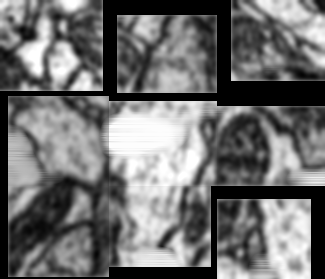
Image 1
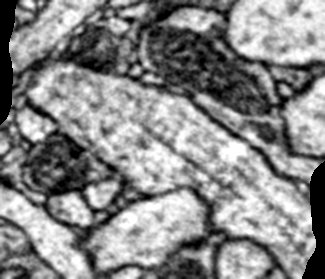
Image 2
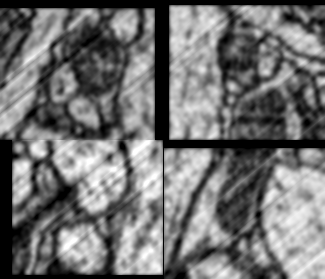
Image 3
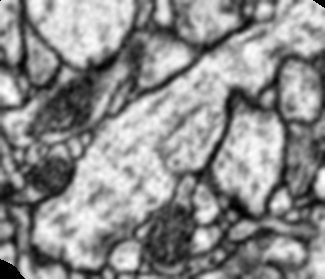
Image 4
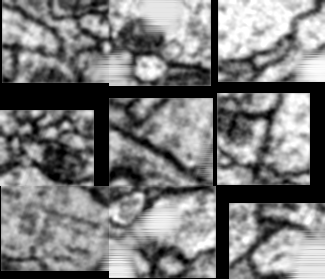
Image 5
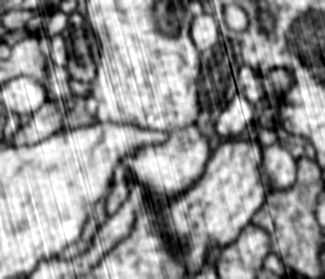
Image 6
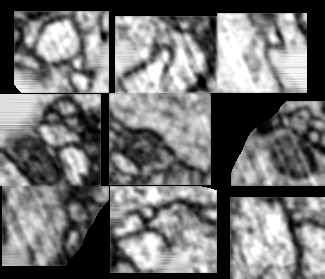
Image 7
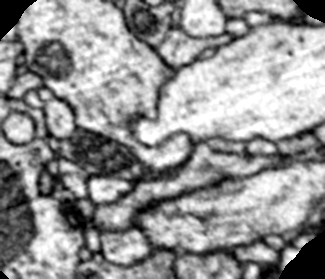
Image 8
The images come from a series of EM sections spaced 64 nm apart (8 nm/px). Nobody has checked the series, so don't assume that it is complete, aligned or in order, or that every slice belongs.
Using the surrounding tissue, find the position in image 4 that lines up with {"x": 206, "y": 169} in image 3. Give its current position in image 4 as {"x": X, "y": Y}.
{"x": 139, "y": 98}

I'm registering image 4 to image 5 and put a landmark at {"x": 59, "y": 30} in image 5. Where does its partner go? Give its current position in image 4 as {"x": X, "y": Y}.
{"x": 192, "y": 273}

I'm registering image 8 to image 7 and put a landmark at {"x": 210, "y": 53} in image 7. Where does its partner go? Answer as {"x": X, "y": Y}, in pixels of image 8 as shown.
{"x": 165, "y": 183}

